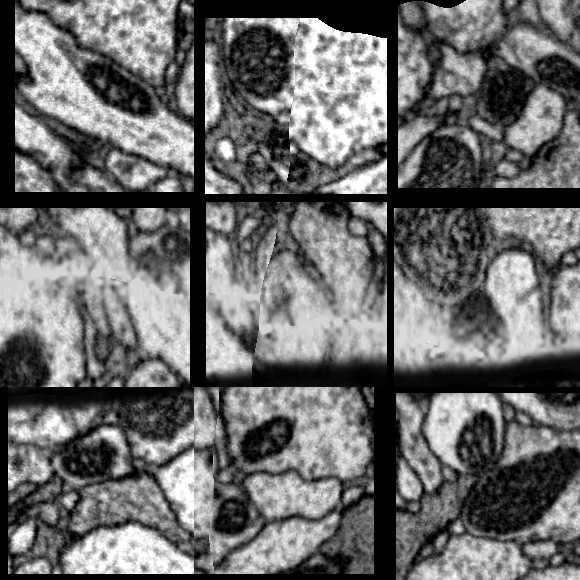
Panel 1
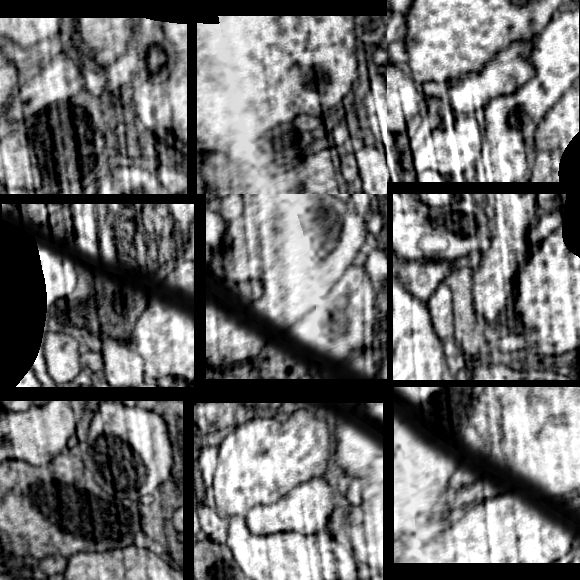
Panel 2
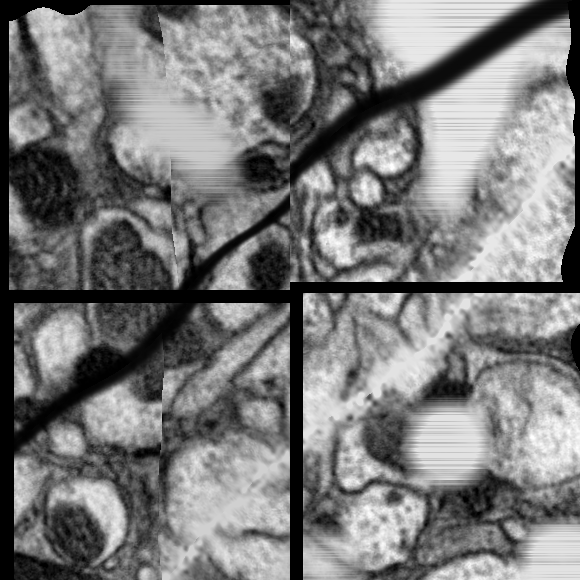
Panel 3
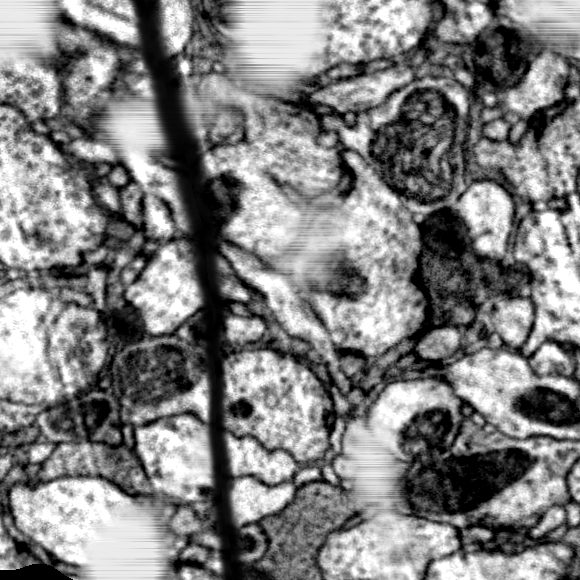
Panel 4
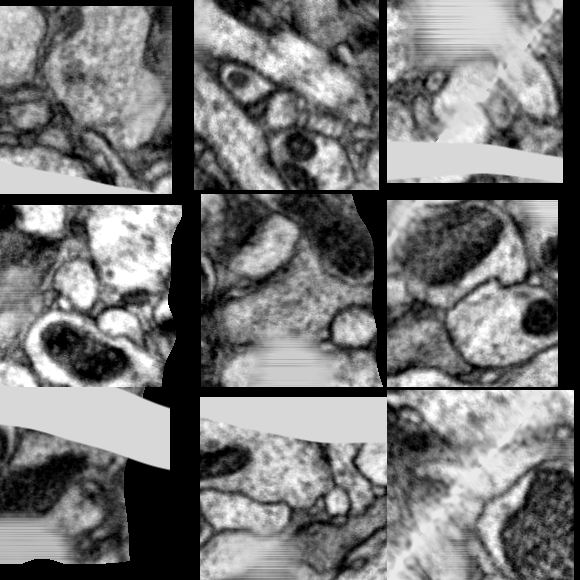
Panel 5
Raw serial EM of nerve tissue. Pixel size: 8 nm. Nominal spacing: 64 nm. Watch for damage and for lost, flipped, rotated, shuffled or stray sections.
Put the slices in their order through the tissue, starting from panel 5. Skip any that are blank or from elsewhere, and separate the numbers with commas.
5, 1, 4, 3, 2

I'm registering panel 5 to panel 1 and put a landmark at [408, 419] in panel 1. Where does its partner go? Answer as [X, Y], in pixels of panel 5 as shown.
[339, 453]

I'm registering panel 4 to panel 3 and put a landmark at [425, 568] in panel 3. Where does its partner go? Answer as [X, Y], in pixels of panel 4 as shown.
[132, 494]

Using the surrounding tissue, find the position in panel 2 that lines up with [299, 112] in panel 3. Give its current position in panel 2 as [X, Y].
[339, 94]

